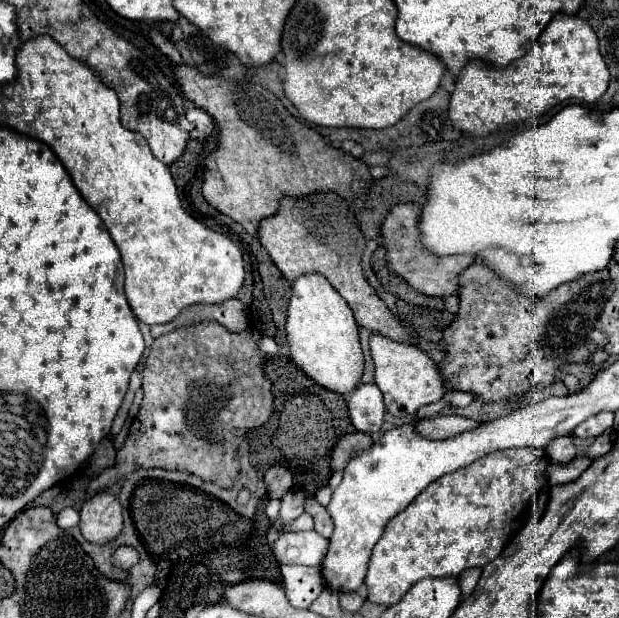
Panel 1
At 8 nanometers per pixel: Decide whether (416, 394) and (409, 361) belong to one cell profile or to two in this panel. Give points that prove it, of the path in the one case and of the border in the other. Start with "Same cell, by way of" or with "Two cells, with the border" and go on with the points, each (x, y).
Same cell, by way of (409, 384), (401, 362)

